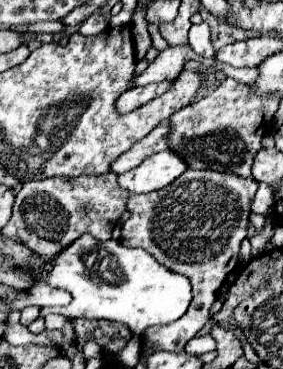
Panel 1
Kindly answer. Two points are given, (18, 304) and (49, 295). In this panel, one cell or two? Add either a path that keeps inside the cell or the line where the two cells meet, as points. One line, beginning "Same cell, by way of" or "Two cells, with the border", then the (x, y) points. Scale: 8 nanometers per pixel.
Same cell, by way of (33, 300)

